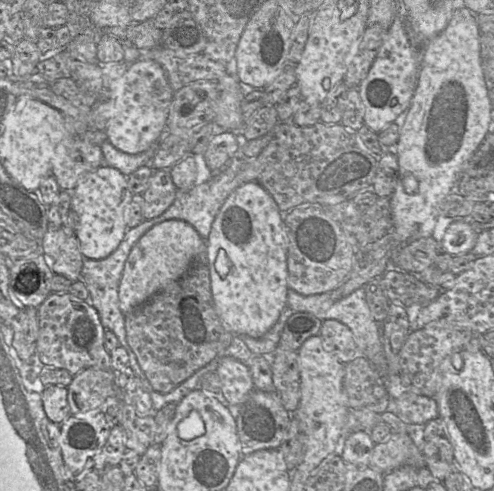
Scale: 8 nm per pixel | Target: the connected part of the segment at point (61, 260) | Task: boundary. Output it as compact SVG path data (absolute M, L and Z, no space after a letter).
M49 227L41 241L41 252L55 274L72 282L80 280L84 256L74 231L65 227Z

